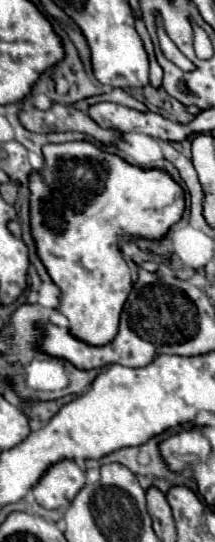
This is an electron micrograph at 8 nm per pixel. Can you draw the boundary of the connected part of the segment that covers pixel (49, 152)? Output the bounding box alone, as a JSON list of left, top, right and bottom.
[29,142,185,346]

